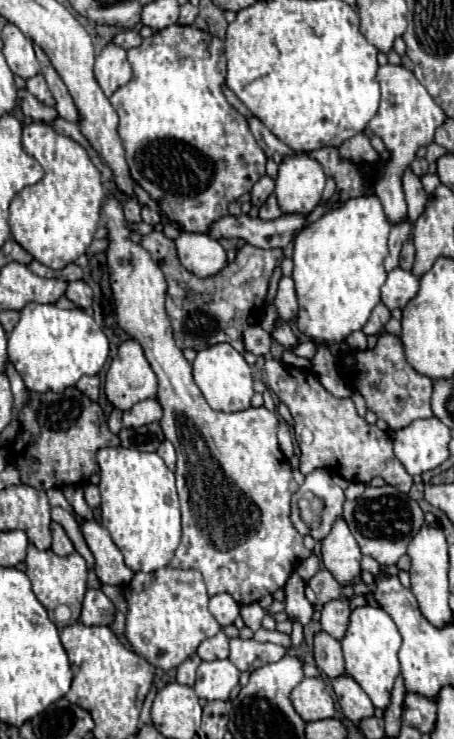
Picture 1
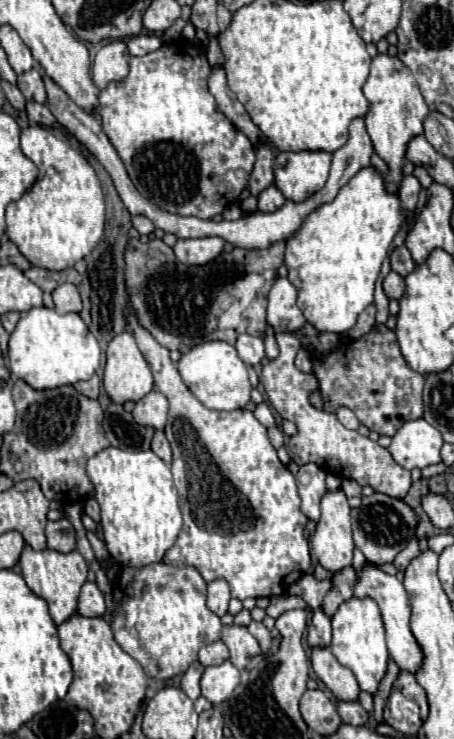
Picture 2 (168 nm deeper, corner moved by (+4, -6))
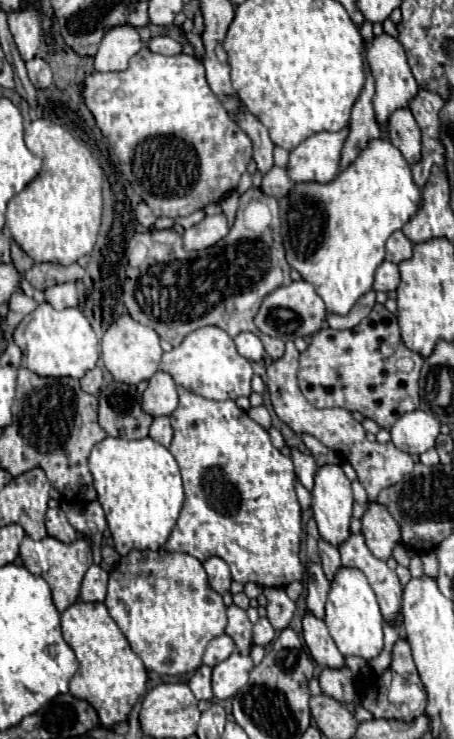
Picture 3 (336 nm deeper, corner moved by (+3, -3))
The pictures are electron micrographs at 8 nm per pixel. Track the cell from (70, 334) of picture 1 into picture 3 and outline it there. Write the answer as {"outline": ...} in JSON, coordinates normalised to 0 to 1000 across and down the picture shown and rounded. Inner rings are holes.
{"outline":[[[90,410],[37,440],[29,459],[51,478],[46,494],[95,510],[178,513],[218,486],[218,459],[174,418],[121,421],[108,410]]]}

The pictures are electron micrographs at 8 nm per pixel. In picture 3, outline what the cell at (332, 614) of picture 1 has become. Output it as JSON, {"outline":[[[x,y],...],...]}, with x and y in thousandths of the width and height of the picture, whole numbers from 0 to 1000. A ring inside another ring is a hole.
{"outline":[[[703,729],[703,754],[707,754],[707,767],[720,778],[725,786],[738,783],[738,775],[747,773],[751,767],[751,751],[747,751],[747,743],[725,737],[720,732],[707,732]]]}

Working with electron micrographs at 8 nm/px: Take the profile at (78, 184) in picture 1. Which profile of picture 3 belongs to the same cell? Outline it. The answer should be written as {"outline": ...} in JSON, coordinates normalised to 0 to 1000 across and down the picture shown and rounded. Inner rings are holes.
{"outline":[[[81,161],[64,169],[55,196],[95,215],[95,229],[15,275],[15,307],[73,353],[156,359],[209,334],[227,280],[227,229],[178,191],[108,161]]]}

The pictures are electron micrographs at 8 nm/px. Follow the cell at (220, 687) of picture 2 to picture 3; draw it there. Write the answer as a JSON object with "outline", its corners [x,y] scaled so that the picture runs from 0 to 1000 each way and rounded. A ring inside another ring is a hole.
{"outline":[[[513,884],[496,894],[478,897],[469,903],[469,940],[478,946],[513,943],[544,924],[553,905],[553,889],[526,884]]]}

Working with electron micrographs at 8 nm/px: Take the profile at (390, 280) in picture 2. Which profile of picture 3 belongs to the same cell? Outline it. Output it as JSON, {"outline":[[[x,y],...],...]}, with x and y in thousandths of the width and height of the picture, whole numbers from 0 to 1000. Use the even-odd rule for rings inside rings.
{"outline":[[[844,353],[844,356],[830,361],[822,391],[852,396],[852,394],[870,394],[879,383],[883,383],[883,375],[879,375],[874,359],[870,359],[870,356],[857,356],[857,353]]]}

